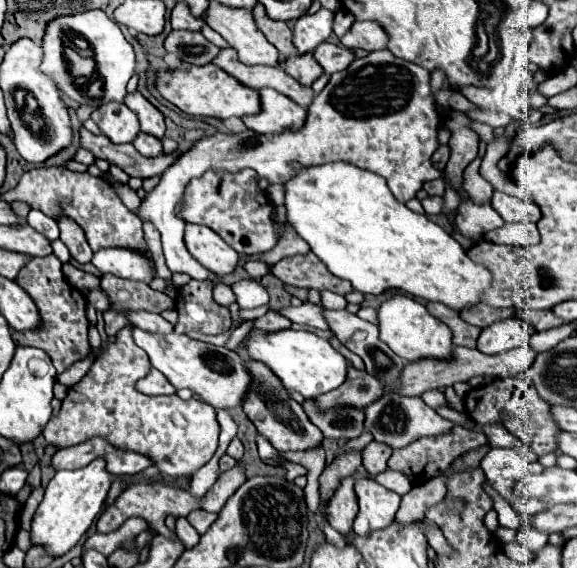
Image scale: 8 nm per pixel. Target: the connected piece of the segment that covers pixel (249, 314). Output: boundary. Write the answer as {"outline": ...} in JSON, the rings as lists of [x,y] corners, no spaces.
{"outline":[[[267,305],[263,307],[257,307],[257,309],[239,309],[239,323],[245,323],[245,321],[253,321],[257,317],[261,317],[263,313],[267,313]]]}

